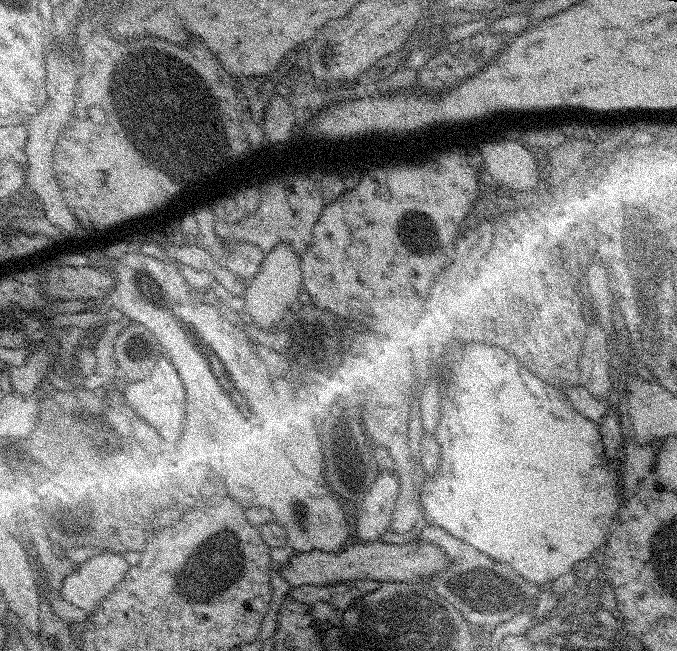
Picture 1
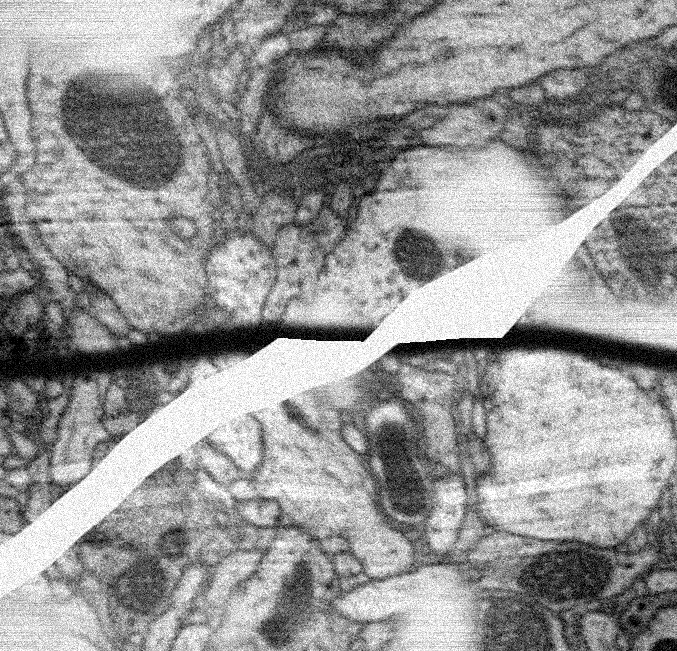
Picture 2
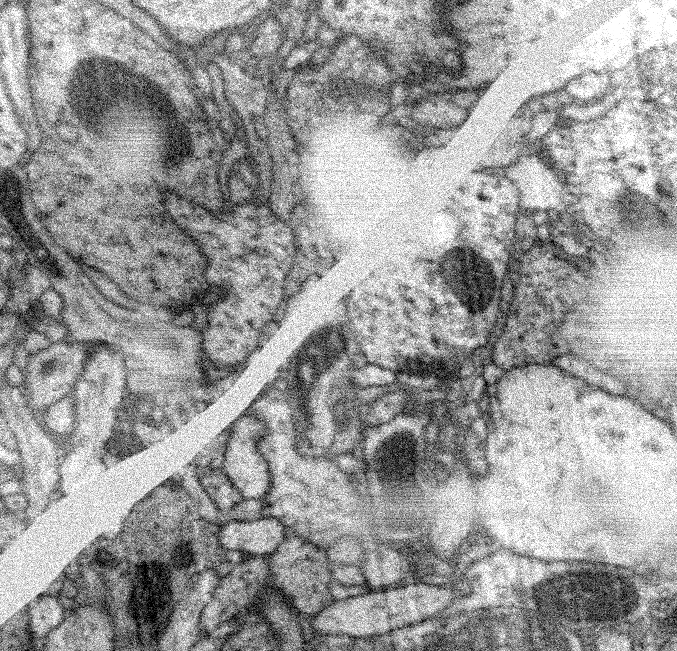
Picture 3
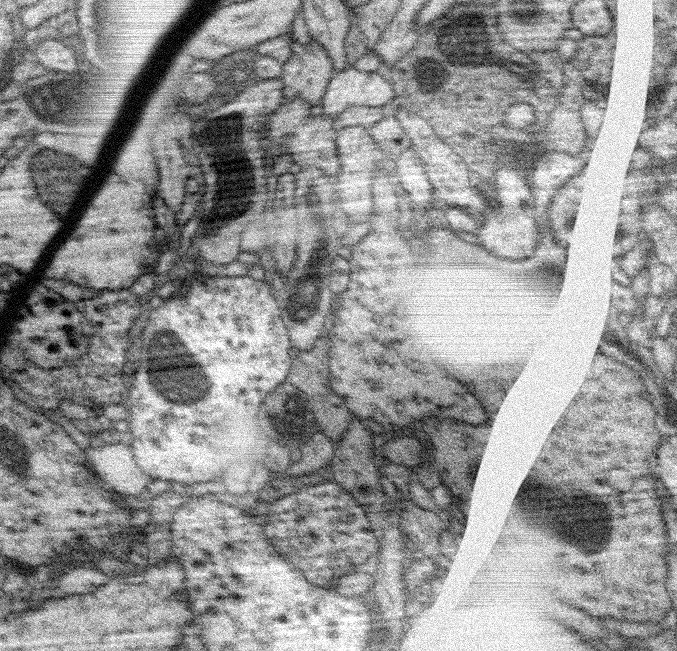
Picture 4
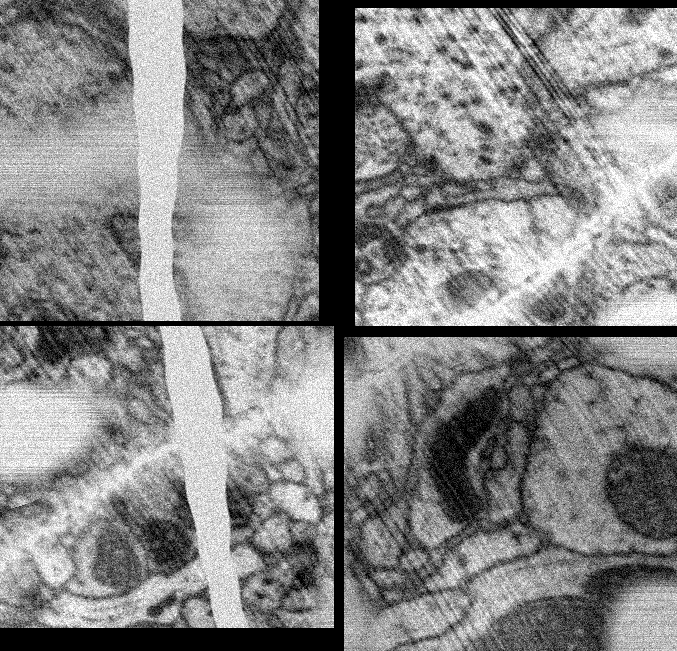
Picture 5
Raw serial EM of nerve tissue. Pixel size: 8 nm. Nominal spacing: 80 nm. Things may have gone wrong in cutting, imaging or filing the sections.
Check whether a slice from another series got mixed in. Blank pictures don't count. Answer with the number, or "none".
none

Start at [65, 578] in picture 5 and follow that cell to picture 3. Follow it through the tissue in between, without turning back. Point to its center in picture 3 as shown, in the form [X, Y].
[46, 613]

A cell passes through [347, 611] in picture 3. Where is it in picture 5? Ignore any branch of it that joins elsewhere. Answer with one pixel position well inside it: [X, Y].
[429, 616]

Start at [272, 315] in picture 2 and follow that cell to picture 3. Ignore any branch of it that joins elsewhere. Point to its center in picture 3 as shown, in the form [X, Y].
[319, 251]

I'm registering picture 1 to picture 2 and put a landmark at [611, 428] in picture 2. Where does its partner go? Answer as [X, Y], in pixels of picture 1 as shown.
[578, 476]

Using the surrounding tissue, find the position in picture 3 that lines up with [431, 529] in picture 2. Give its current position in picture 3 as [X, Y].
[423, 537]

